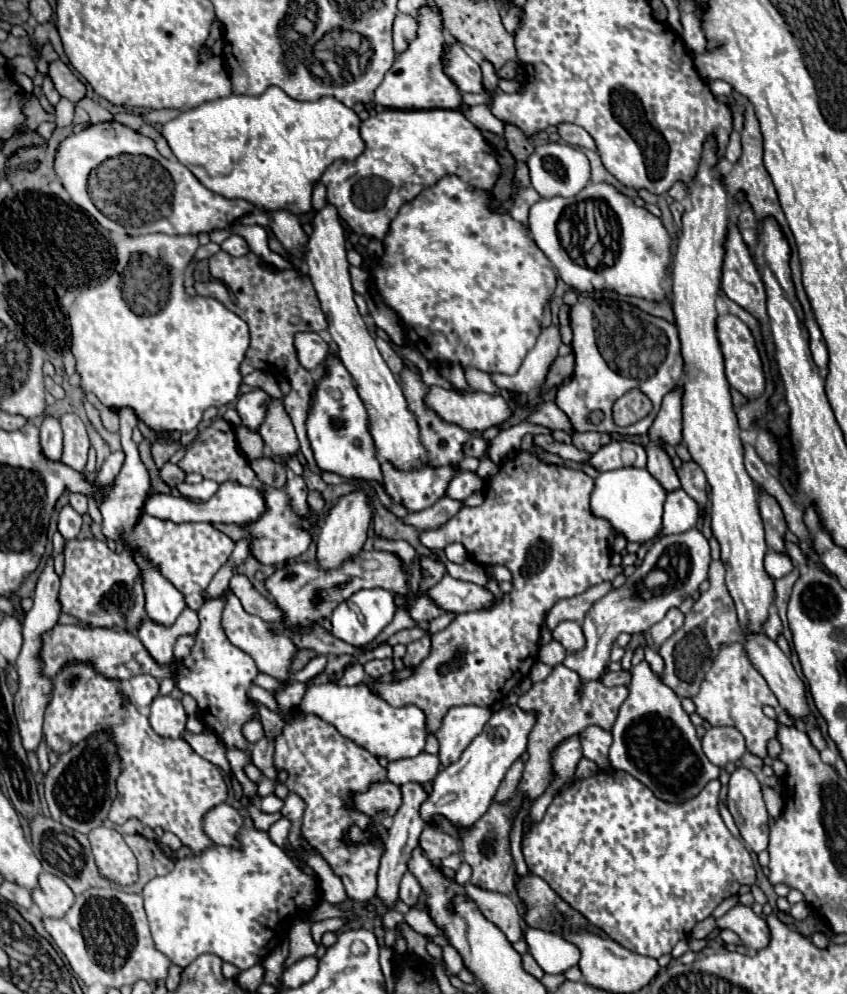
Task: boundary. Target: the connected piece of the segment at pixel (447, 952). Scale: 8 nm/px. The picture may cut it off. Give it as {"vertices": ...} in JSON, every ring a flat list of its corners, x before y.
{"vertices":[[443,946,443,964,445,964,447,976,459,974,459,970,463,968,463,962,459,960,459,952,455,952,455,948,451,946]]}

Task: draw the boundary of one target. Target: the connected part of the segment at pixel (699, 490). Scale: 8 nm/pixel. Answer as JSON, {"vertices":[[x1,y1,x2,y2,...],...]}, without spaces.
{"vertices":[[685,462,677,472,679,472,681,488,699,504,701,514,705,516,705,506,707,506,707,480,705,480,703,470,695,462]]}

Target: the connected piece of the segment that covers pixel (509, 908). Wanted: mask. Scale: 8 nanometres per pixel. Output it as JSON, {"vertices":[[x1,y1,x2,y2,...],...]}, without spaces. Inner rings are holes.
{"vertices":[[465,884,465,888,467,894,479,904,483,916,487,916,487,920,493,922,511,942,517,942,523,936,519,910,511,896,499,896,499,892,487,892,483,888,475,888,473,884]]}

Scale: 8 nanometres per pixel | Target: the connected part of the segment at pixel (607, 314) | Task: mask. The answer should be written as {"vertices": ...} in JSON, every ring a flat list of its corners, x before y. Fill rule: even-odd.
{"vertices":[[585,294,577,296,569,318,573,330,571,348,575,352,575,372,569,382,559,386,555,404,571,418,579,432,617,432,621,436,647,434,659,412,663,396,679,384,683,374,681,344,675,324,655,318,627,302,605,304],[633,388,641,390,653,402,653,410,639,422,621,428,613,422,611,408,617,398],[593,410,603,410,605,414,603,422,597,426,589,422,589,414]]}

